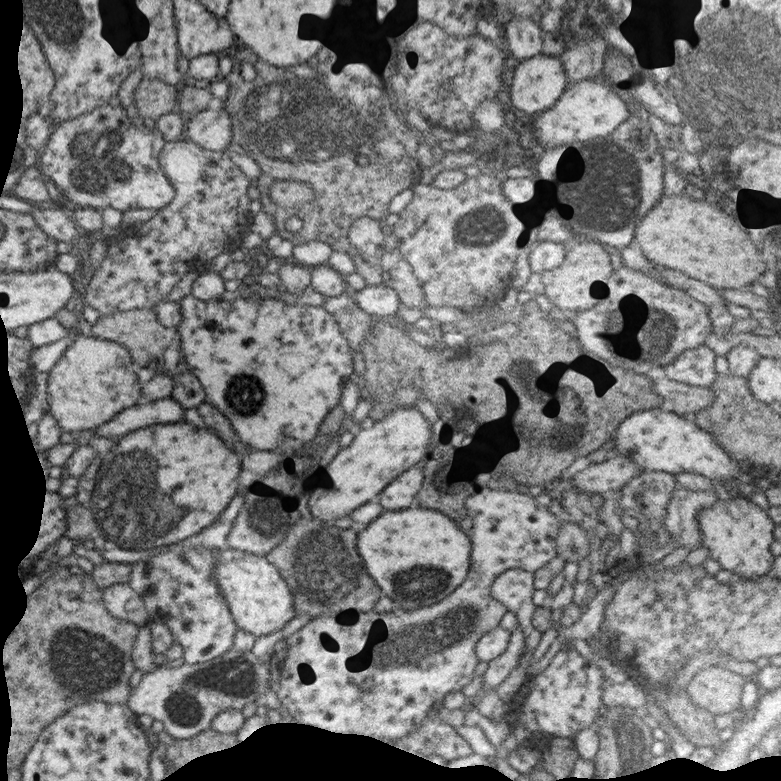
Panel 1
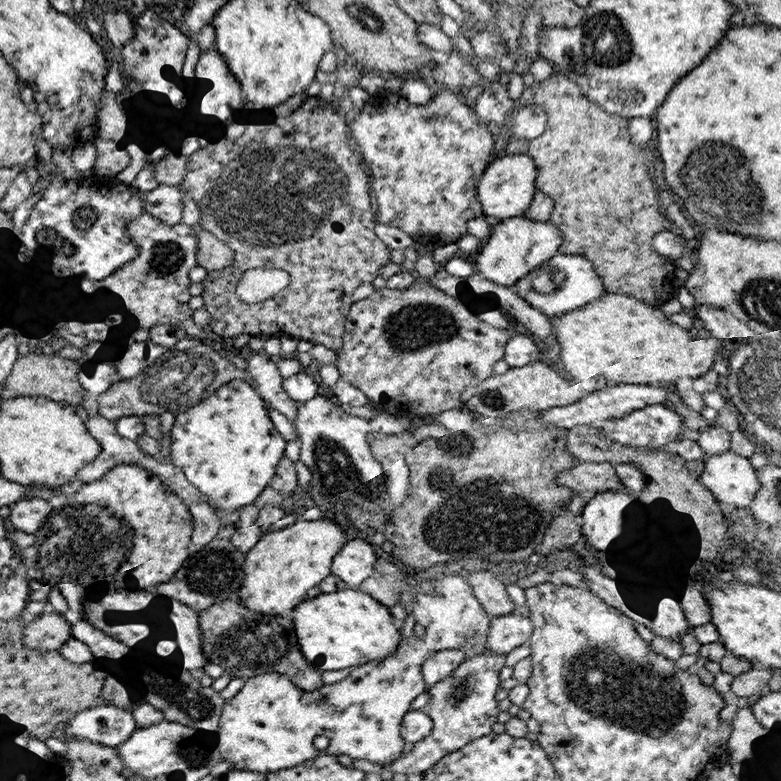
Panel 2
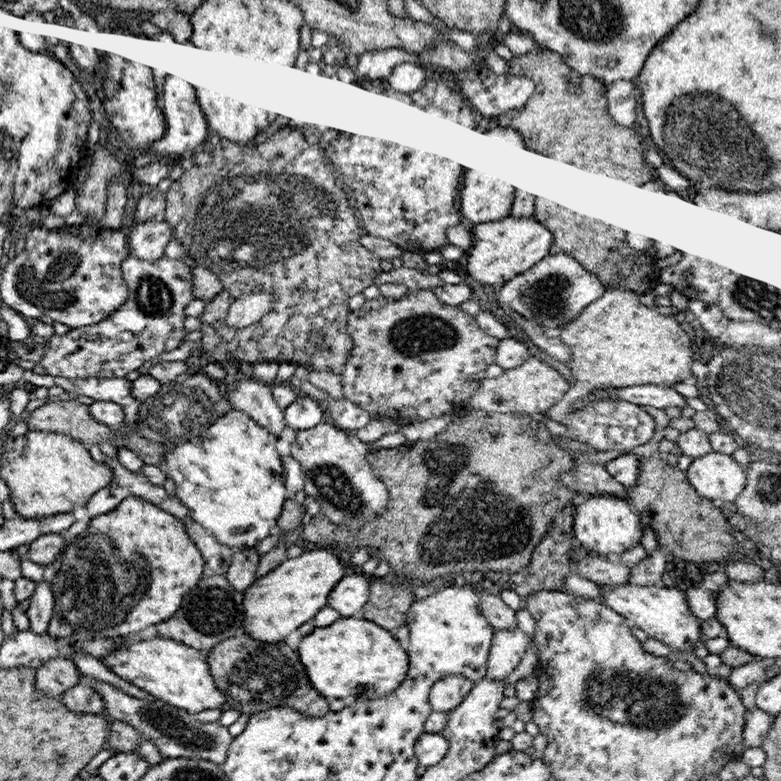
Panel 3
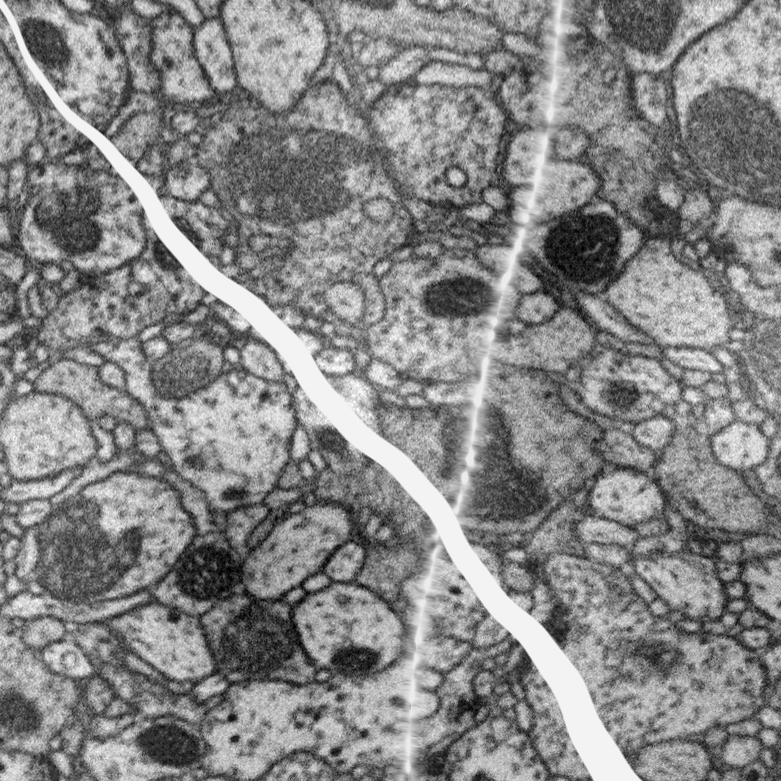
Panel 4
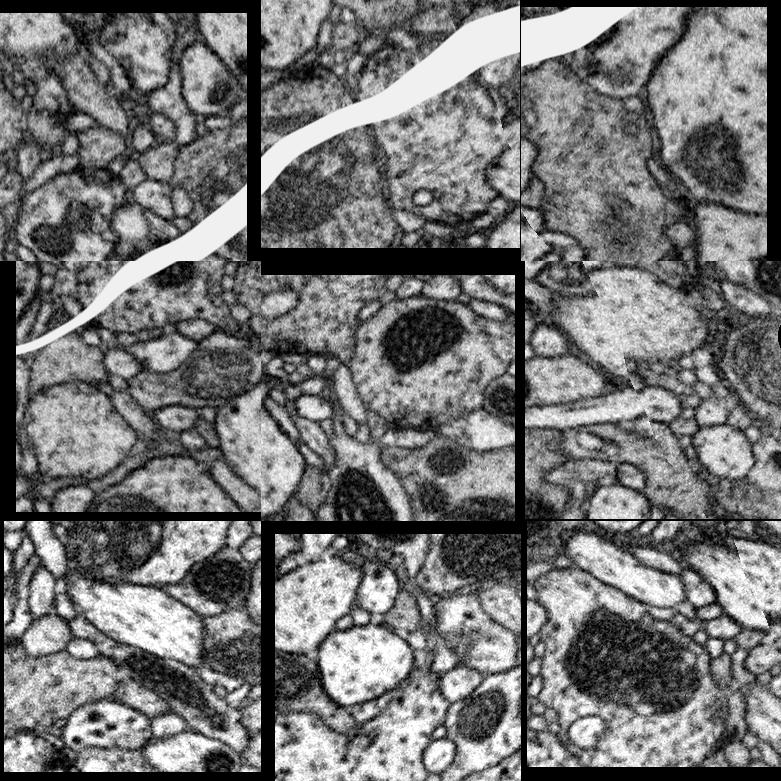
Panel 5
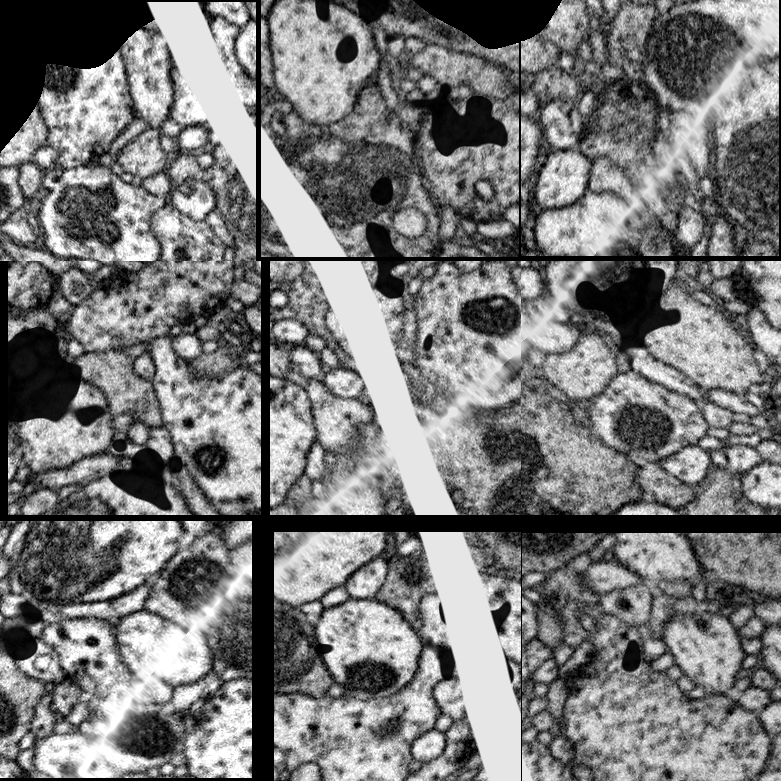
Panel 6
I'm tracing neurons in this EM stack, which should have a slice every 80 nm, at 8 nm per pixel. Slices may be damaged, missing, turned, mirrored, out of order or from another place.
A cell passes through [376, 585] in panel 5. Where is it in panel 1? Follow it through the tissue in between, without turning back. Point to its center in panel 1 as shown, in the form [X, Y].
[399, 494]

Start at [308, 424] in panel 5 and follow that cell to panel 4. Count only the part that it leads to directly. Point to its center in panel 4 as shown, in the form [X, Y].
[258, 359]

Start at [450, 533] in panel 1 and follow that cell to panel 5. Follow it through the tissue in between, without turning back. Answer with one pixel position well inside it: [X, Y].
[355, 665]

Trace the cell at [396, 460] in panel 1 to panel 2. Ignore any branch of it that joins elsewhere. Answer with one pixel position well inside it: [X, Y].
[277, 570]

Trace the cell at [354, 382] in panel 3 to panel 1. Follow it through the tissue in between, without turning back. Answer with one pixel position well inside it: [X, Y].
[462, 247]

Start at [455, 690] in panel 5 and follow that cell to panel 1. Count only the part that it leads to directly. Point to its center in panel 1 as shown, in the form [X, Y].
[514, 588]

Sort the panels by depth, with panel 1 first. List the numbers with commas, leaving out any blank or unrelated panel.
1, 6, 4, 3, 2, 5

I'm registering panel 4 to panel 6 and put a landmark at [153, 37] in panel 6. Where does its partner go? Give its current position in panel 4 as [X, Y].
[147, 19]

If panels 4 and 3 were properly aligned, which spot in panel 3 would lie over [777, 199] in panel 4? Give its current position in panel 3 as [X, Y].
[754, 192]

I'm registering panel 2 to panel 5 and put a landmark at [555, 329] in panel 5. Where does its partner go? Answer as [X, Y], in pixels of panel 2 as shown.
[530, 341]

